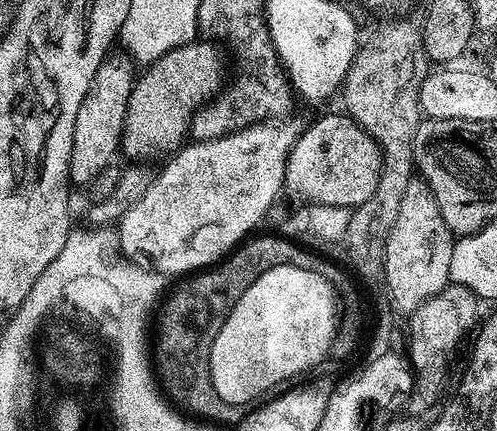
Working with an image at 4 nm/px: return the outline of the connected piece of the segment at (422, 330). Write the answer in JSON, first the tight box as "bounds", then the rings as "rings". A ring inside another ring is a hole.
{"bounds":[409,285,480,407],"rings":[[[447,285],[439,295],[417,307],[413,315],[409,316],[409,366],[414,376],[413,390],[422,398],[424,406],[430,407],[437,401],[438,394],[446,383],[446,358],[461,345],[466,334],[469,336],[475,330],[474,318],[478,315],[478,305],[480,299],[468,288]]]}

